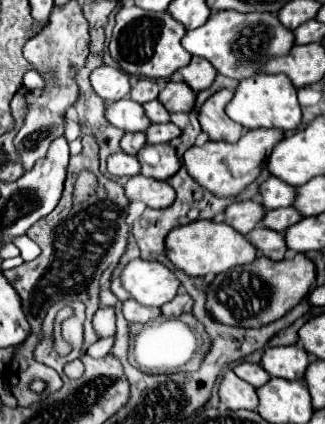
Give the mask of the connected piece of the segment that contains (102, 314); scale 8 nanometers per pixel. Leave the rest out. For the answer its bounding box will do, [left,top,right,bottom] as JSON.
[93,308,115,338]

